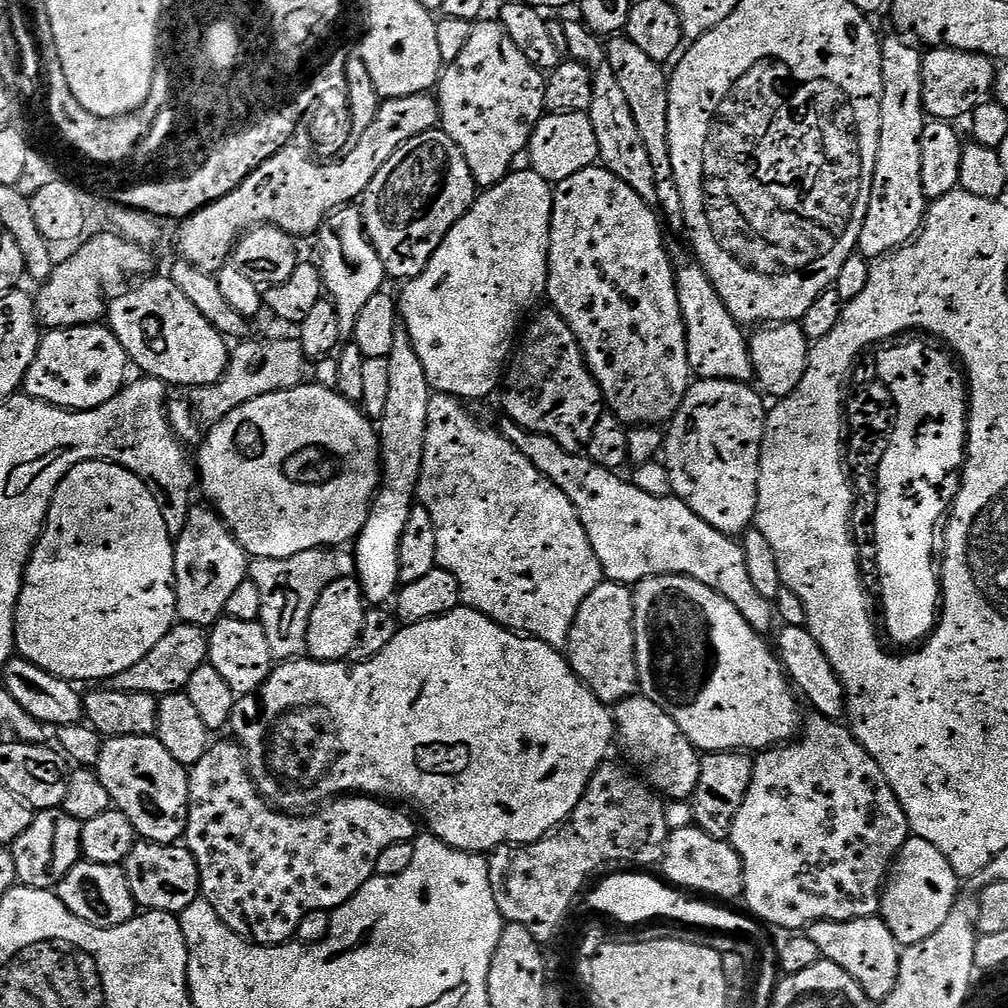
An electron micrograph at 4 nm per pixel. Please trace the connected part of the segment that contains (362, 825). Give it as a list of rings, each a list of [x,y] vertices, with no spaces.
[[[213,743],[208,752],[191,765],[188,772],[188,829],[183,839],[198,862],[200,891],[203,899],[214,906],[214,914],[218,914],[230,930],[253,944],[287,944],[295,937],[306,914],[314,914],[314,910],[331,912],[354,898],[354,894],[358,894],[358,890],[376,875],[382,850],[398,842],[415,841],[418,829],[400,809],[403,807],[384,798],[363,794],[333,799],[311,814],[281,812],[273,808],[256,788],[248,772],[244,749],[239,743],[231,743]]]

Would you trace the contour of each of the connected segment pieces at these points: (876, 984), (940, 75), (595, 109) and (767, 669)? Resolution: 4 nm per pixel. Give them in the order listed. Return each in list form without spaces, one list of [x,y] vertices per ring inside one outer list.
[[[867,916],[846,922],[820,920],[807,929],[806,935],[814,942],[814,946],[818,946],[823,959],[842,966],[850,978],[860,983],[869,1000],[879,1002],[888,997],[890,990],[894,990],[898,982],[902,948],[882,919]]]
[[[943,46],[929,47],[923,57],[922,102],[931,119],[960,122],[993,95],[998,68],[989,57]]]
[[[607,63],[595,69],[592,107],[587,113],[592,120],[594,134],[598,138],[599,163],[609,172],[613,172],[619,180],[626,182],[626,186],[633,188],[643,200],[655,201],[654,166],[650,166],[650,154],[646,152],[646,142],[638,132],[638,122],[630,112],[630,102],[626,102],[626,94],[622,94],[622,86],[618,86],[618,78]]]
[[[651,576],[635,585],[632,597],[634,598],[634,634],[636,635],[636,674],[638,688],[643,695],[652,699],[658,707],[666,712],[677,723],[681,733],[701,753],[709,752],[734,752],[737,750],[767,750],[781,744],[789,743],[801,731],[802,715],[796,705],[797,693],[788,679],[788,673],[784,671],[784,665],[780,663],[779,655],[770,647],[761,633],[756,632],[742,614],[722,594],[710,590],[710,586],[702,586],[689,576]]]

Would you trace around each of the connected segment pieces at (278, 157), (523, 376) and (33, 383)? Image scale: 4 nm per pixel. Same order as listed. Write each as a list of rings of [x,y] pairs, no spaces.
[[[426,92],[384,100],[381,105],[380,109],[375,109],[368,129],[352,144],[348,153],[341,160],[321,162],[300,146],[289,146],[278,150],[278,154],[274,154],[266,162],[262,162],[262,166],[258,166],[258,170],[250,173],[233,192],[223,196],[218,203],[206,206],[200,212],[195,212],[179,225],[180,248],[184,251],[181,253],[192,264],[199,265],[206,272],[216,274],[225,264],[229,263],[236,241],[253,226],[275,226],[293,238],[308,236],[311,232],[312,235],[319,233],[325,220],[337,208],[351,205],[363,197],[370,182],[374,182],[374,174],[378,174],[378,170],[382,170],[382,166],[386,166],[386,162],[390,162],[390,154],[394,154],[394,150],[398,150],[398,146],[410,142],[410,138],[414,138],[418,134],[433,131],[440,124],[440,101],[435,95]]]
[[[555,310],[547,311],[529,326],[528,341],[519,345],[507,365],[502,381],[503,415],[519,428],[554,438],[567,452],[579,453],[587,449],[590,434],[594,434],[598,418],[606,411],[604,395],[584,361],[574,330]]]
[[[103,323],[54,328],[45,331],[40,337],[38,354],[34,354],[34,362],[30,362],[23,391],[56,408],[85,412],[110,402],[110,398],[126,387],[128,368],[128,351],[122,342],[118,342],[111,328]]]

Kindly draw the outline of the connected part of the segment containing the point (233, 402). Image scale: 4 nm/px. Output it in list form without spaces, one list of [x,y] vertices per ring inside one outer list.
[[[244,338],[239,341],[240,344],[231,349],[228,362],[228,371],[217,384],[207,384],[204,388],[195,389],[191,393],[190,403],[193,409],[198,410],[198,416],[201,421],[208,420],[209,425],[219,422],[223,416],[228,416],[230,410],[250,402],[254,398],[262,398],[262,394],[274,394],[278,390],[287,388],[296,388],[299,384],[305,383],[304,364],[306,357],[304,350],[300,345],[299,339],[292,340],[252,340],[253,338]]]

